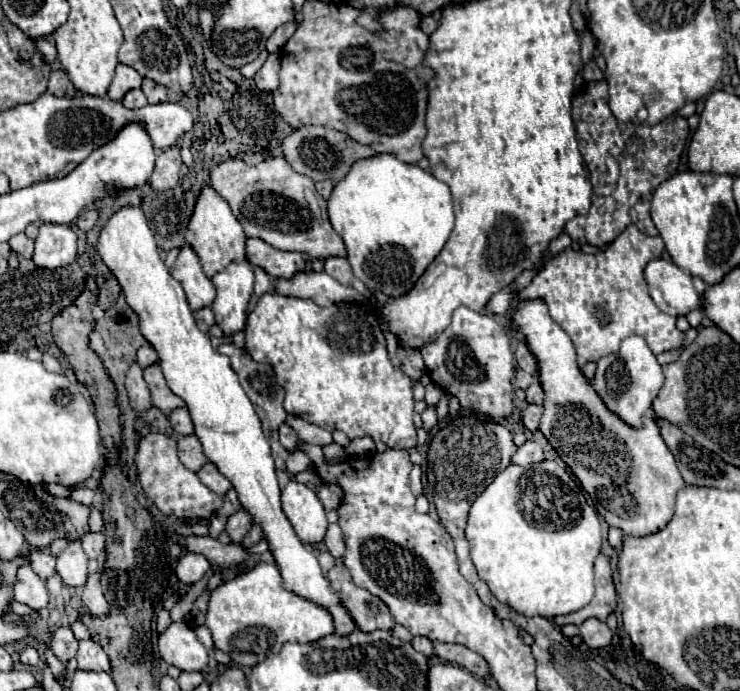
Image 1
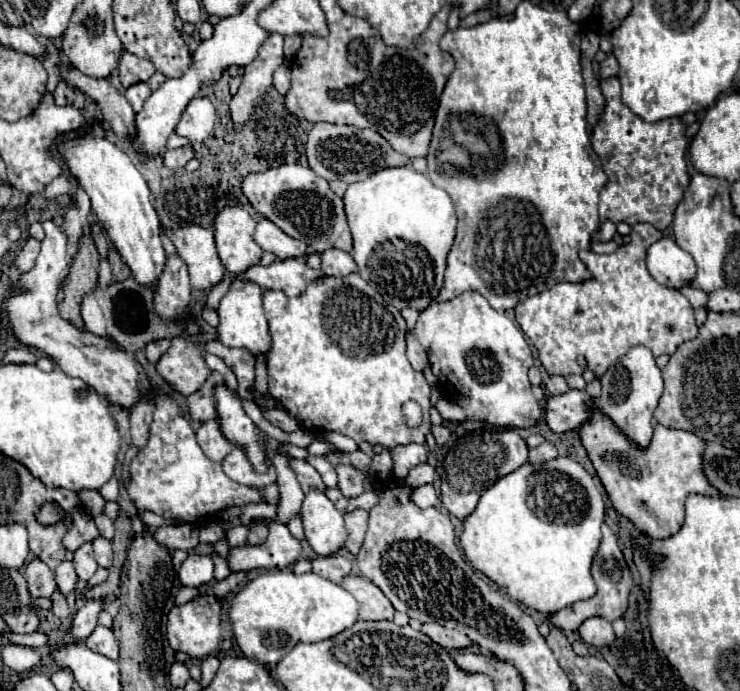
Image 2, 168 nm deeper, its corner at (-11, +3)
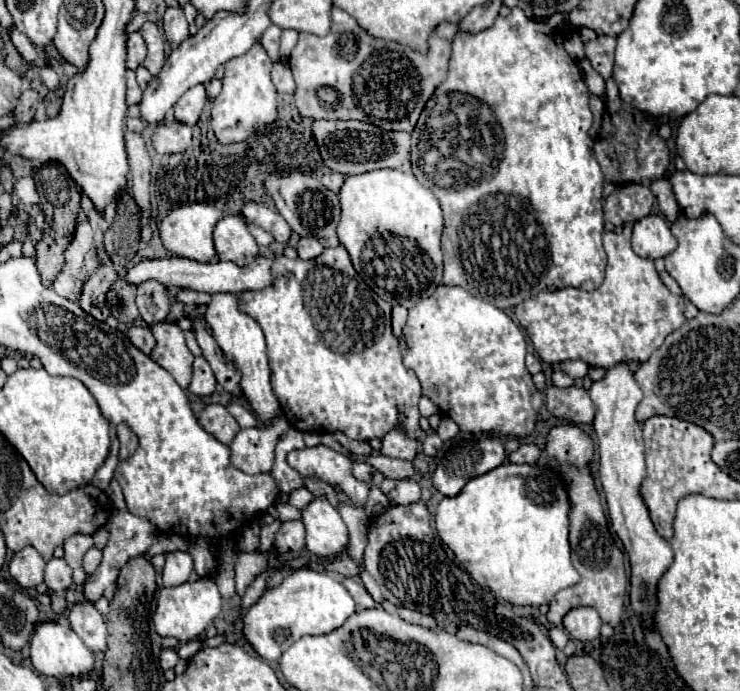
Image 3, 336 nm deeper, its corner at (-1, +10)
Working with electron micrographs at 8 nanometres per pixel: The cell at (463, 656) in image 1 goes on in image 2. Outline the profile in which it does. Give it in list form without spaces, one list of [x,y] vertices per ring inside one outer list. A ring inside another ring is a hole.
[[[427,623],[427,625],[423,625],[423,633],[425,633],[431,641],[439,643],[441,647],[445,647],[445,649],[449,649],[449,651],[459,651],[459,649],[473,647],[473,643],[471,643],[471,639],[469,639],[467,635],[463,635],[463,633],[459,633],[459,631],[453,631],[453,629],[445,629],[445,627],[437,625],[437,623]]]

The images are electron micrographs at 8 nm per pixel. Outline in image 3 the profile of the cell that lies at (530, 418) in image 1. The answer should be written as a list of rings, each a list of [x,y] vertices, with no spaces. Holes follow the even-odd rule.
[[[549,386],[545,390],[545,402],[547,402],[547,410],[565,420],[565,422],[573,422],[573,424],[591,424],[595,418],[595,404],[589,398],[589,392],[585,388],[557,388],[557,386]]]

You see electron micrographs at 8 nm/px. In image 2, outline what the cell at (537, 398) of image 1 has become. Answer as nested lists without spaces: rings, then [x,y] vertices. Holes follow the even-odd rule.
[[[549,375],[545,381],[543,381],[543,389],[547,395],[561,395],[565,393],[569,387],[567,387],[567,381],[563,375]]]

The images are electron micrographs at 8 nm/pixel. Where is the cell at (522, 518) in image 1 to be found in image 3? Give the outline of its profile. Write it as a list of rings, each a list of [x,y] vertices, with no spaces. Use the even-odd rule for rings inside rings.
[[[505,462],[505,464],[497,466],[497,468],[493,468],[491,472],[469,480],[457,496],[453,496],[453,498],[447,498],[447,496],[445,496],[445,498],[437,504],[435,530],[437,530],[439,538],[453,550],[455,558],[463,564],[463,568],[471,574],[471,578],[473,578],[481,588],[491,590],[497,598],[501,598],[501,600],[505,600],[505,602],[509,602],[509,604],[515,604],[515,606],[541,606],[541,604],[549,604],[551,598],[553,598],[559,590],[569,588],[569,586],[573,586],[573,584],[579,582],[579,574],[577,574],[577,570],[575,570],[573,564],[571,564],[571,548],[569,548],[569,538],[567,538],[567,536],[569,536],[569,518],[567,518],[567,516],[569,516],[569,508],[571,508],[571,504],[569,504],[569,498],[567,498],[567,490],[565,490],[563,482],[561,482],[553,472],[549,474],[547,468],[541,468],[541,466],[537,466],[537,464],[521,464],[521,466],[517,466],[517,464]]]

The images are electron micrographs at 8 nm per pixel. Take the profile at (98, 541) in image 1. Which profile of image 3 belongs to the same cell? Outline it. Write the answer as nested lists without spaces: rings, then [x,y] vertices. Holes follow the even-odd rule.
[[[93,546],[91,550],[87,550],[87,554],[85,554],[85,558],[83,558],[83,570],[85,570],[85,574],[91,576],[91,574],[97,570],[99,562],[101,562],[101,550]]]

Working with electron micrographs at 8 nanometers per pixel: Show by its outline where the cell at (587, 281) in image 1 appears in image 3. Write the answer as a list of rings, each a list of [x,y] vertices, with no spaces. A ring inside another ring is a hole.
[[[625,224],[621,232],[603,234],[603,248],[609,258],[605,282],[597,290],[543,290],[515,306],[515,316],[527,330],[543,362],[583,360],[595,368],[611,368],[621,362],[645,362],[663,344],[665,336],[685,322],[685,298],[667,290],[653,260],[641,258],[631,250],[631,230],[633,224]]]

